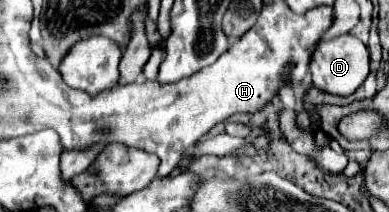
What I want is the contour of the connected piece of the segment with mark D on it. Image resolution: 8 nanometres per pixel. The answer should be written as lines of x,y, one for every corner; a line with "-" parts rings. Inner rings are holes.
341,35
335,39
323,39
313,51
311,57
311,77
313,85
325,93
349,97
355,93
369,75
369,51
367,47
353,35

